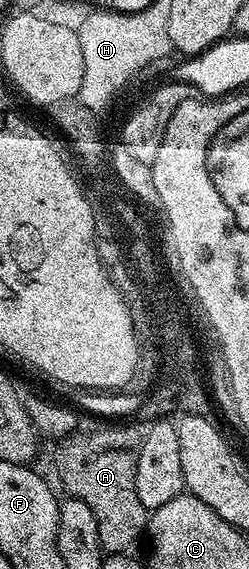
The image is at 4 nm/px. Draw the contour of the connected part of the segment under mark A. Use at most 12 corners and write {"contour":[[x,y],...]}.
{"contour":[[133,427],[74,430],[56,444],[64,494],[95,513],[101,546],[147,531]]}

